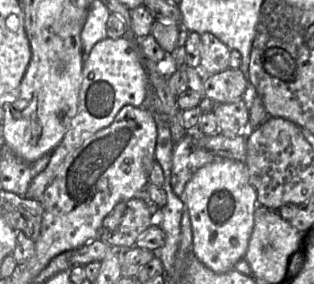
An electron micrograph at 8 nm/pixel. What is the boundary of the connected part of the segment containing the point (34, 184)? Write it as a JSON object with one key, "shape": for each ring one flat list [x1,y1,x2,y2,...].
{"shape":[[130,34,118,39,107,37,92,48,83,65,76,115,71,119,62,141,51,153,47,167,32,180,26,195,22,197,41,201,46,188,70,152,85,139,109,126,124,106,142,105,147,95,147,77,137,56,137,46,133,34]]}

